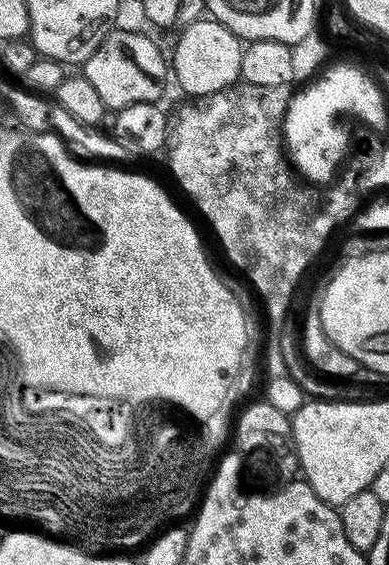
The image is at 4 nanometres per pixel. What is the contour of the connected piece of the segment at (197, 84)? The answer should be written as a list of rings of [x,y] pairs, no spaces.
[[[203,17],[192,25],[182,27],[180,33],[182,36],[174,47],[172,75],[174,73],[178,78],[178,83],[187,91],[187,96],[211,95],[239,82],[244,43],[225,25],[217,23],[213,17]]]

